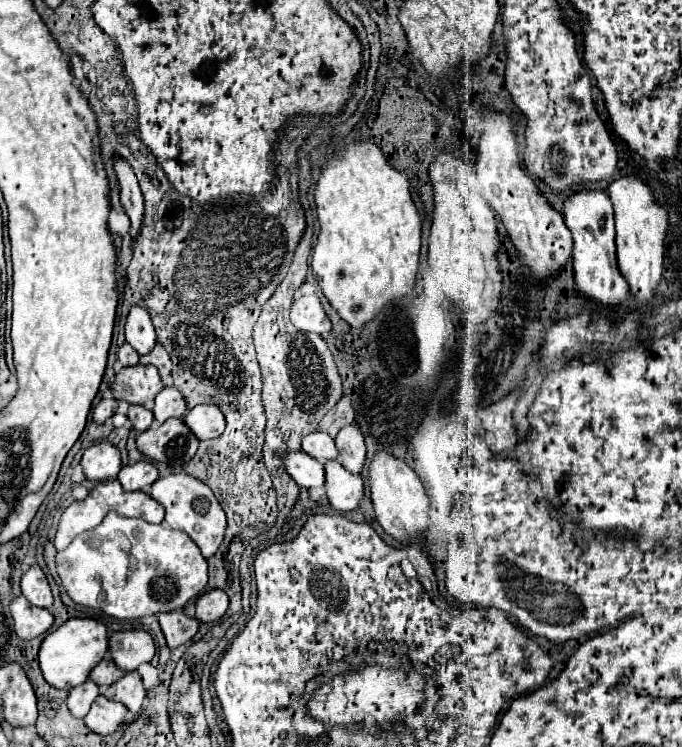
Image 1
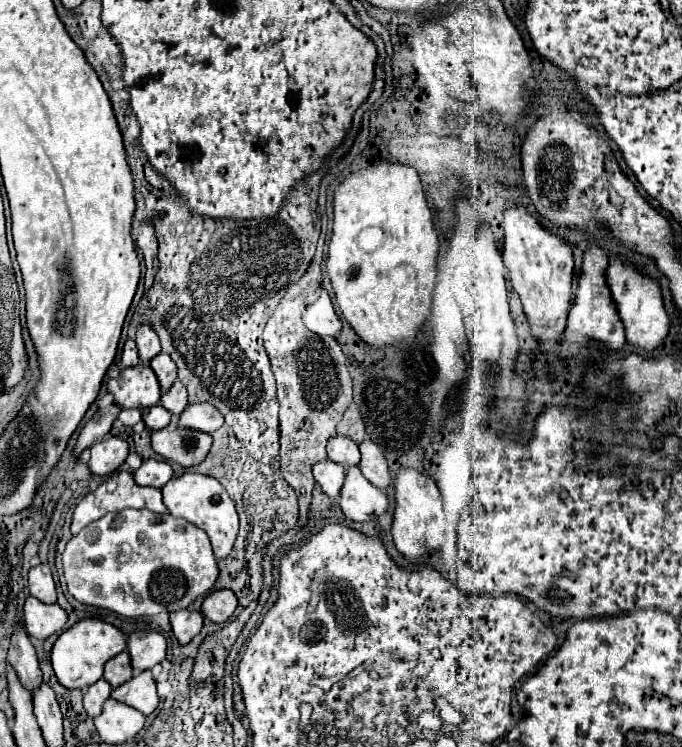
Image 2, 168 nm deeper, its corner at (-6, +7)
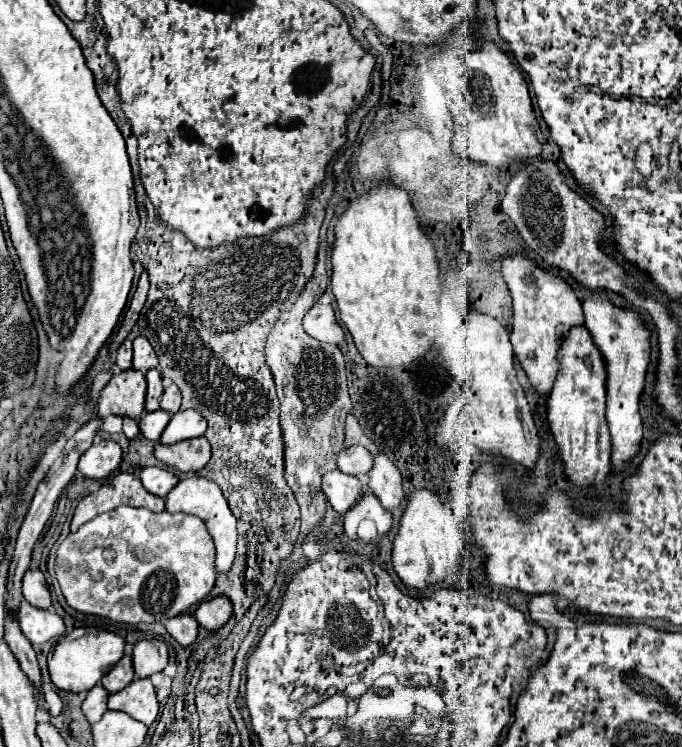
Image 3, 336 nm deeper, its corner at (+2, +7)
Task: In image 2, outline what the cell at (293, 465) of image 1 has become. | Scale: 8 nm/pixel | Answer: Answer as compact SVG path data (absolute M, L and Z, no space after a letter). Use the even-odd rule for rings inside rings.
M324 460L312 468L312 474L314 474L314 480L320 484L320 488L328 496L332 496L332 498L338 496L342 482L344 482L344 466L334 464L332 460Z

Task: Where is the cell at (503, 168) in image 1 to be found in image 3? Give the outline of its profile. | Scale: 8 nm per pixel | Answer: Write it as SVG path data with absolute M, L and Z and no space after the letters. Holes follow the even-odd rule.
M510 254L508 258L502 260L502 266L504 266L502 268L504 282L508 284L514 300L514 324L510 336L510 342L514 346L514 356L518 358L520 366L524 368L536 392L548 400L552 382L556 380L558 374L556 356L560 350L560 342L564 342L572 326L584 324L582 304L578 302L572 288L560 276L546 272L526 256Z

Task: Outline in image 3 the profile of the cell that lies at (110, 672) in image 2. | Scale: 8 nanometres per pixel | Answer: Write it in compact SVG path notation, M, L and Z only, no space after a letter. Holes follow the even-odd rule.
M128 650L124 654L124 658L102 678L102 686L110 694L116 694L116 692L124 690L124 686L128 686L132 680L134 680L134 670L132 670L132 656Z

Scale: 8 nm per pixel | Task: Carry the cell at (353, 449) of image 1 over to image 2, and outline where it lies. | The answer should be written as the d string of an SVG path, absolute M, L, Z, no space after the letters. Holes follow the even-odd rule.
M364 440L364 442L358 442L360 446L360 472L378 488L386 488L392 478L388 474L388 462L384 458L384 454L380 452L380 448L372 442L372 440Z

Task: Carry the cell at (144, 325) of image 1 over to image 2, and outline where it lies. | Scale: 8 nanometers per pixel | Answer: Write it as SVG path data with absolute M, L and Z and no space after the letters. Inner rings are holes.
M140 324L136 330L136 344L140 352L140 360L146 364L160 352L160 340L158 334L148 324Z

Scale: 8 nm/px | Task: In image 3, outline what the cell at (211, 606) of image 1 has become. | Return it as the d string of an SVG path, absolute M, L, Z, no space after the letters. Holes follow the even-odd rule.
M226 596L204 600L196 610L196 620L208 632L220 630L232 616L232 602Z

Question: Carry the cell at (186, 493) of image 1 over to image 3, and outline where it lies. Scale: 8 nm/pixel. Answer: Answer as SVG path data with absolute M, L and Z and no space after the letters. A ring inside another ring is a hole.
M192 476L186 480L180 480L176 484L176 488L172 488L166 496L166 510L168 512L184 512L184 514L194 514L198 518L204 520L204 524L210 530L210 536L214 538L216 544L216 568L218 572L228 572L232 568L234 556L236 556L236 540L238 540L238 532L236 532L236 518L228 508L226 498L222 496L220 488L216 482L200 478L200 476Z

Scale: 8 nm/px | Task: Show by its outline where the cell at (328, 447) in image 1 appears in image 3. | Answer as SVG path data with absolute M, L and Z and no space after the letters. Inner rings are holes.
M352 446L338 454L338 468L350 476L364 476L372 468L372 454L364 446Z

